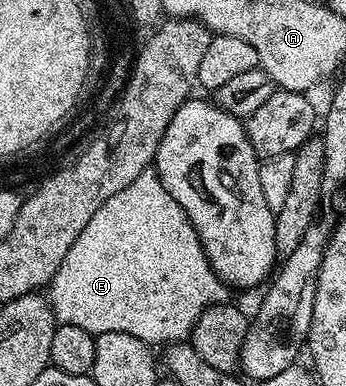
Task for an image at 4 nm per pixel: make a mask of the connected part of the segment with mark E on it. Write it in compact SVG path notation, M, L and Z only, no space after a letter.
M153 167L143 170L132 183L127 183L127 187L123 187L123 191L119 191L119 195L111 195L111 199L107 199L107 203L103 203L103 207L99 207L99 211L95 211L95 215L91 215L87 227L83 227L83 231L79 231L79 239L75 239L75 243L71 243L71 251L67 251L63 263L59 263L59 271L55 271L53 280L47 286L49 306L53 308L53 316L60 324L81 325L83 331L94 335L119 331L127 335L135 335L135 339L152 343L154 346L158 345L157 347L184 342L192 334L199 315L203 315L203 311L210 309L212 305L228 302L229 293L231 294L230 286L221 281L216 271L209 266L209 261L205 257L205 248L201 246L201 241L197 238L197 232L193 230L192 223L185 217L179 203L175 203L175 199L171 199L171 195L165 190L159 179L156 168Z

